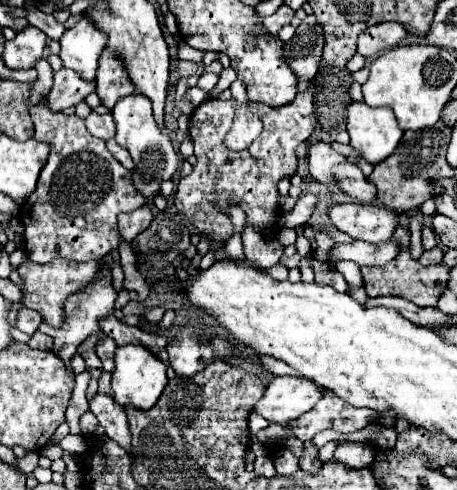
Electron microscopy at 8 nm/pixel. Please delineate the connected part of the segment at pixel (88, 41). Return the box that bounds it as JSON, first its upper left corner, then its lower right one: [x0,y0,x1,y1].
[61,17,105,81]

